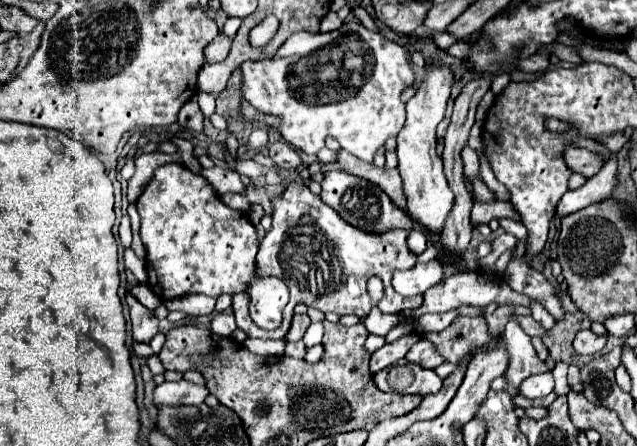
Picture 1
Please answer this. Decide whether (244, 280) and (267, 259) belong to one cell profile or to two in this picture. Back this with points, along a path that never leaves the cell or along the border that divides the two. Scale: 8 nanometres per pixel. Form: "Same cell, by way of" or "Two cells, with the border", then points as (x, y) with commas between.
Two cells, with the border (283, 319), (283, 311), (284, 308), (288, 305), (290, 291), (289, 288), (279, 278), (257, 277), (256, 256), (259, 250), (259, 241)

